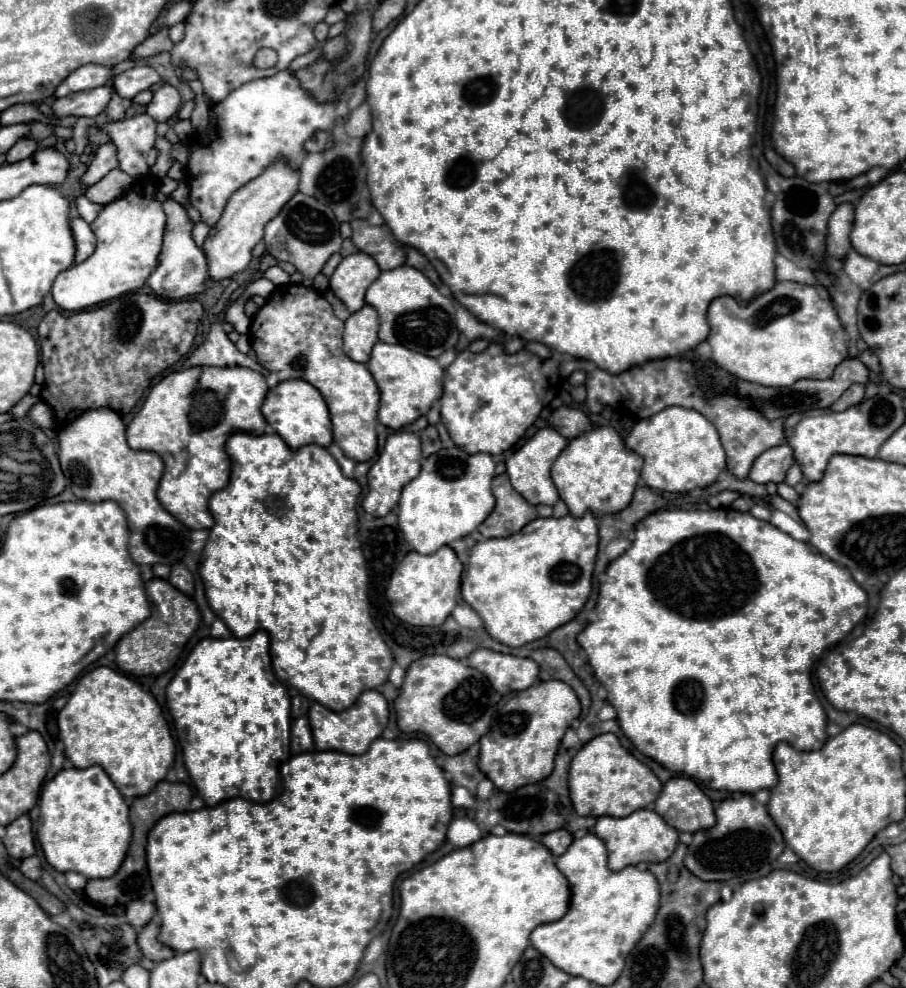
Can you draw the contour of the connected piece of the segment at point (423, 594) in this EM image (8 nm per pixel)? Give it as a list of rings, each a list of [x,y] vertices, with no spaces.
[[[441,547],[433,555],[421,555],[417,551],[411,551],[395,567],[385,597],[391,603],[393,613],[403,623],[419,627],[441,625],[455,609],[461,587],[461,571],[463,565],[451,547]]]

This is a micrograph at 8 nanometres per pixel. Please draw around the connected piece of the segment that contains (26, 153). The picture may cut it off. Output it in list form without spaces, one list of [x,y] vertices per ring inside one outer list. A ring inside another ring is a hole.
[[[21,139],[17,141],[9,151],[7,151],[7,163],[17,163],[23,161],[27,157],[31,157],[37,149],[37,141],[35,139]]]

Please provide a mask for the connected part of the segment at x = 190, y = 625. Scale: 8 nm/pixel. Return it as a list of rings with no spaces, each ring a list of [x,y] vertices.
[[[153,577],[153,581],[149,581],[145,589],[147,589],[147,597],[149,597],[153,615],[147,621],[139,623],[133,631],[123,635],[115,647],[119,669],[123,669],[125,673],[131,673],[131,675],[137,675],[137,677],[161,675],[161,673],[169,671],[173,667],[177,655],[183,651],[185,643],[195,633],[195,629],[201,621],[195,601],[191,597],[187,597],[185,593],[181,593],[179,589],[175,589],[165,579]]]

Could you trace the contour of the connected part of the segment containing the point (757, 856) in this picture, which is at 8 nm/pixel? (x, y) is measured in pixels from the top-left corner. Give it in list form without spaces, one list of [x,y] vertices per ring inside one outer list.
[[[743,795],[739,799],[725,799],[715,809],[717,823],[711,829],[693,833],[693,843],[689,845],[685,867],[703,881],[729,881],[733,877],[753,875],[763,865],[771,865],[785,849],[781,831],[775,827],[767,813],[767,807],[757,803],[753,795]]]

